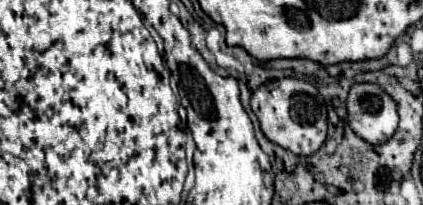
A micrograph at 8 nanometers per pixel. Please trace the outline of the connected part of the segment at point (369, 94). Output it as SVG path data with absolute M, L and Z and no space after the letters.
M357 83L347 97L347 123L365 141L377 145L397 129L397 107L375 83Z

